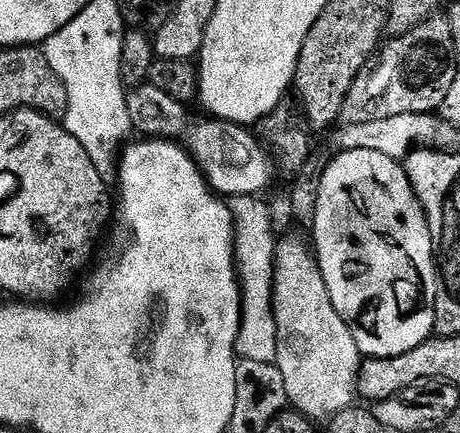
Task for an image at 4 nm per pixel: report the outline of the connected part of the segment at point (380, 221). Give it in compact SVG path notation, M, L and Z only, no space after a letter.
M369 149L340 151L333 157L334 160L331 158L327 162L326 172L320 181L320 193L312 220L312 228L314 227L312 250L318 257L318 268L324 277L328 297L332 297L332 305L336 305L336 313L340 313L344 325L348 325L348 329L352 329L352 337L356 337L356 345L362 351L363 356L372 359L400 357L404 353L416 349L416 345L420 345L425 339L434 335L434 310L436 309L440 276L436 266L436 252L430 236L430 226L426 220L426 214L408 181L405 166L399 160L384 157L384 153L372 153Z

